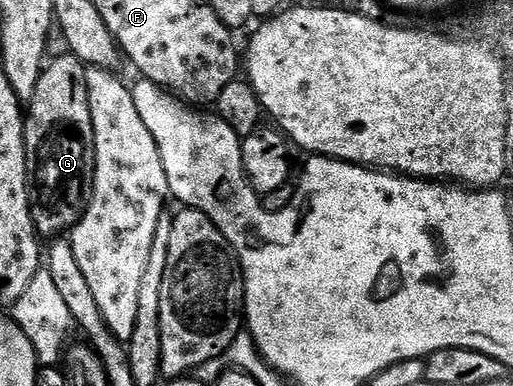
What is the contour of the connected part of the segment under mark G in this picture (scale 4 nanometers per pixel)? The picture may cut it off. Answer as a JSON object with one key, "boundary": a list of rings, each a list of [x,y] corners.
{"boundary":[[[75,55],[58,56],[50,59],[43,66],[40,77],[36,81],[36,93],[28,100],[24,111],[24,126],[26,128],[26,184],[30,194],[30,212],[34,222],[34,230],[42,237],[62,237],[74,230],[74,226],[84,217],[90,204],[90,194],[94,188],[94,130],[92,129],[92,109],[88,105],[88,77],[86,64],[81,63]]]}

